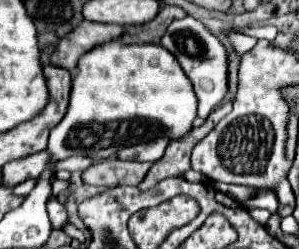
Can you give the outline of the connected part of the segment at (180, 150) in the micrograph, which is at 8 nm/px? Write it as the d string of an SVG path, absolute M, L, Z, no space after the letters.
M224 101L220 107L216 107L210 117L206 119L206 123L202 127L196 127L192 129L192 133L188 137L184 137L184 141L176 141L176 143L170 143L162 155L162 159L158 159L148 175L144 177L144 181L138 185L138 189L152 189L156 183L160 183L162 179L168 179L168 177L182 177L188 169L190 169L190 153L194 149L194 145L206 137L212 127L216 127L216 123L228 113L232 111L232 101Z

